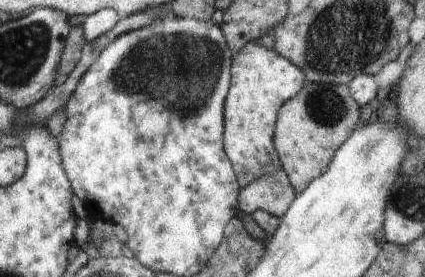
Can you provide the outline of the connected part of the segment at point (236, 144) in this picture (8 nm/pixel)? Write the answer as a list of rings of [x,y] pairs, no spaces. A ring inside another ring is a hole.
[[[248,42],[239,52],[234,52],[234,87],[229,87],[230,99],[226,99],[226,155],[234,159],[234,171],[245,188],[266,174],[275,174],[282,169],[274,145],[274,132],[280,107],[304,89],[305,72],[283,55],[276,55],[274,49],[256,42]]]

